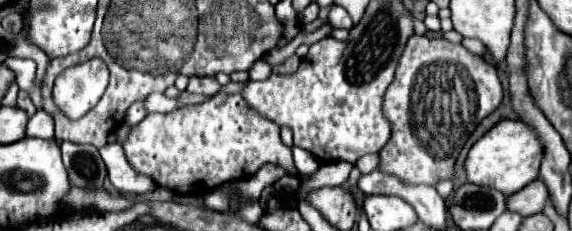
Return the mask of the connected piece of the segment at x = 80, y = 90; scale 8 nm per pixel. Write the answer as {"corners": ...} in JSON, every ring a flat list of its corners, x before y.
{"corners":[[94,57,88,63,66,69,54,83,54,103,68,119,80,119,100,100,108,83,108,67]]}

